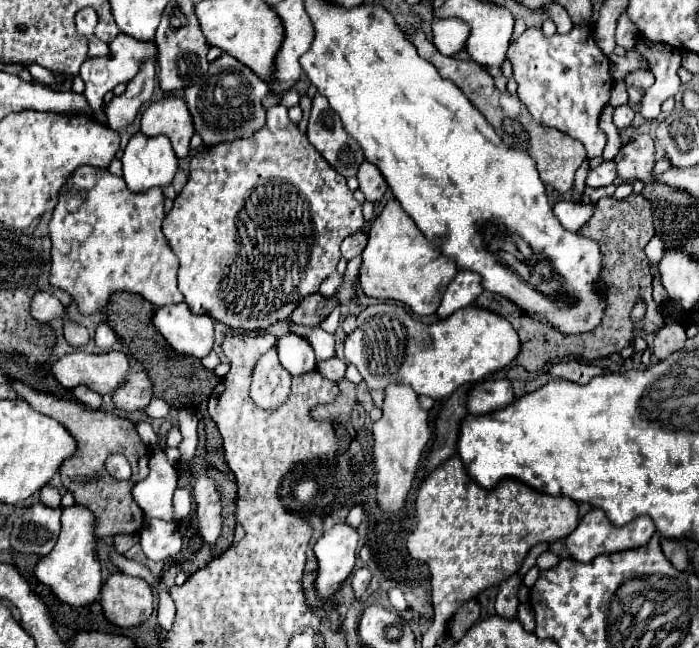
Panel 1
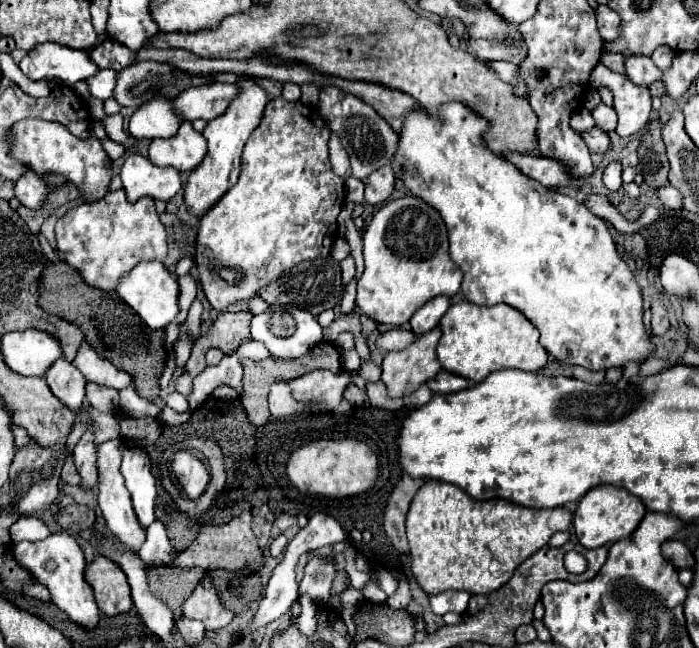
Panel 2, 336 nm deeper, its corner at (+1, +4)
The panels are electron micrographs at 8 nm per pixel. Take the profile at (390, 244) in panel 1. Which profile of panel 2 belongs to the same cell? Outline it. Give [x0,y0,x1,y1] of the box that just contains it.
[356,195,462,327]

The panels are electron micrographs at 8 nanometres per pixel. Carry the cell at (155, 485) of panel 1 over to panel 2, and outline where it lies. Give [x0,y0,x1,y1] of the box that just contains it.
[122,449,156,529]

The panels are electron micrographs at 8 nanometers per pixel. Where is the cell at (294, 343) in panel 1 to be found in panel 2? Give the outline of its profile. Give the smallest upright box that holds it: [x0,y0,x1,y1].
[250,305,322,359]

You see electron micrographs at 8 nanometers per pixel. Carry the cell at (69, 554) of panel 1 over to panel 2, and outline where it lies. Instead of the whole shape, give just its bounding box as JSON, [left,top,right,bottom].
[14,533,100,631]

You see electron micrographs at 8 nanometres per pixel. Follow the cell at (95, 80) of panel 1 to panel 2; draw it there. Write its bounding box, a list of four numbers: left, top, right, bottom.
[18,43,98,87]

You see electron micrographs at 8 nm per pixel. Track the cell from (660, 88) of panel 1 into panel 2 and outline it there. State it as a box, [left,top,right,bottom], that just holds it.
[590,63,652,137]

